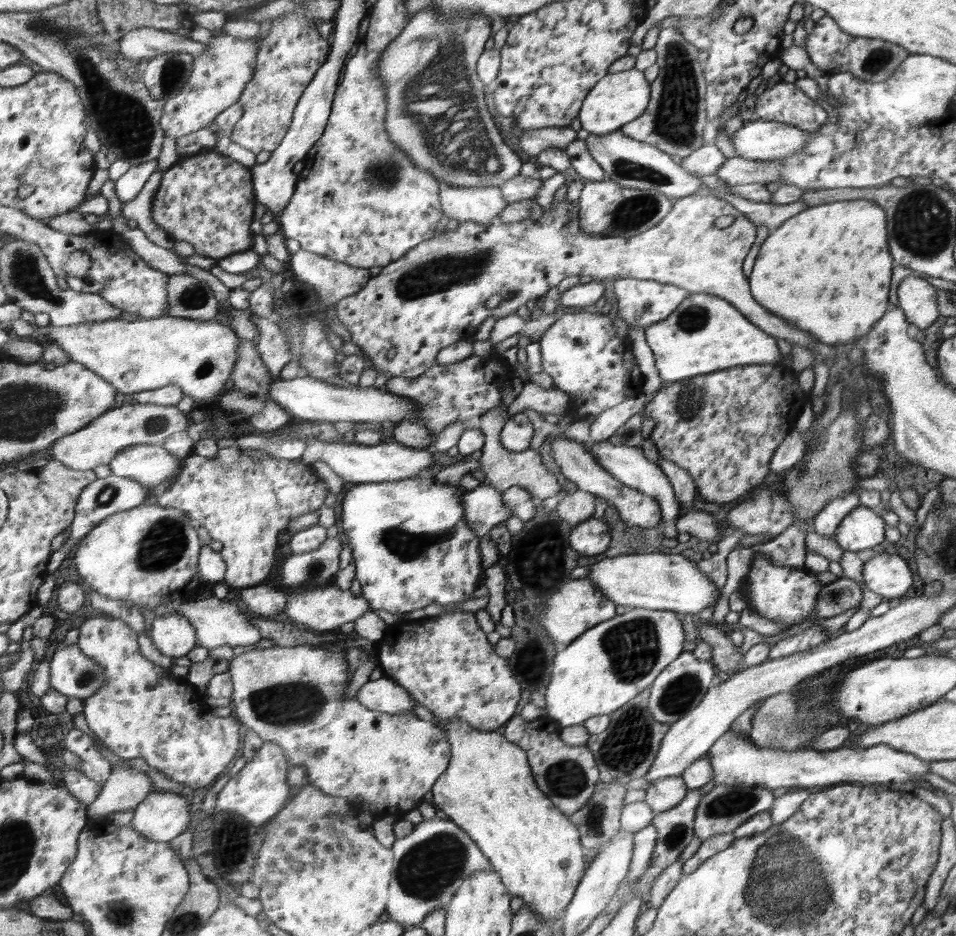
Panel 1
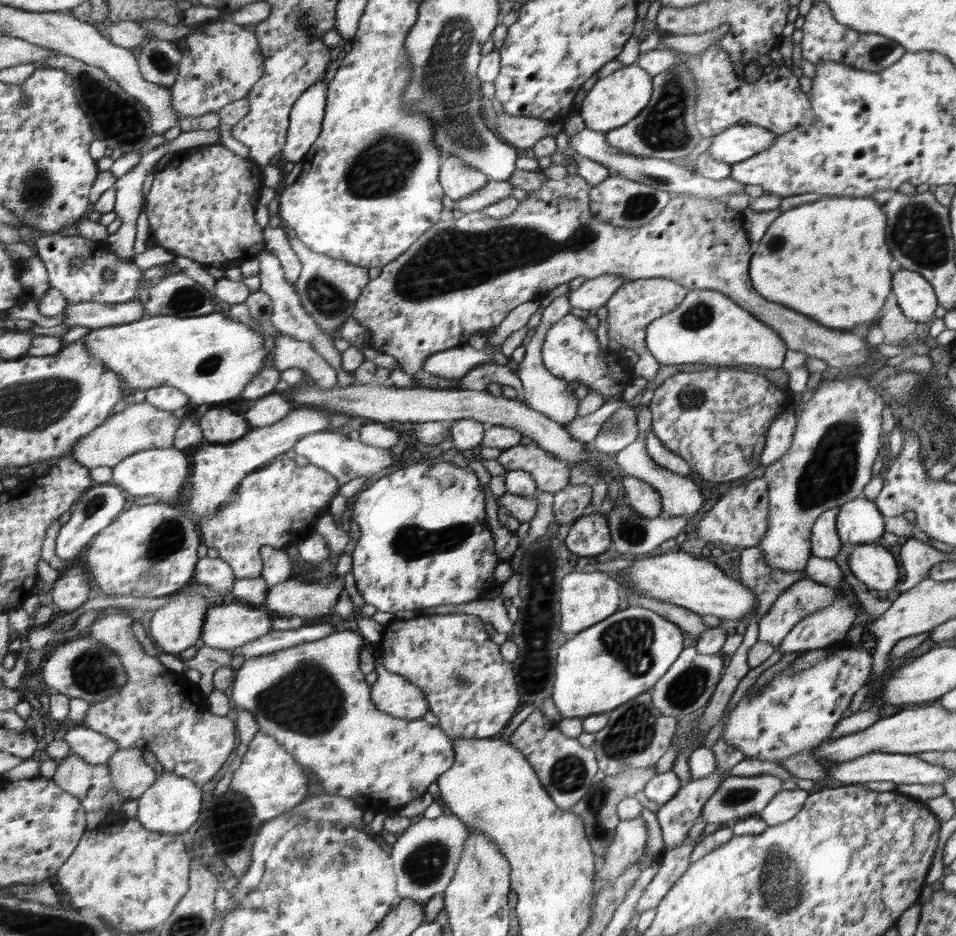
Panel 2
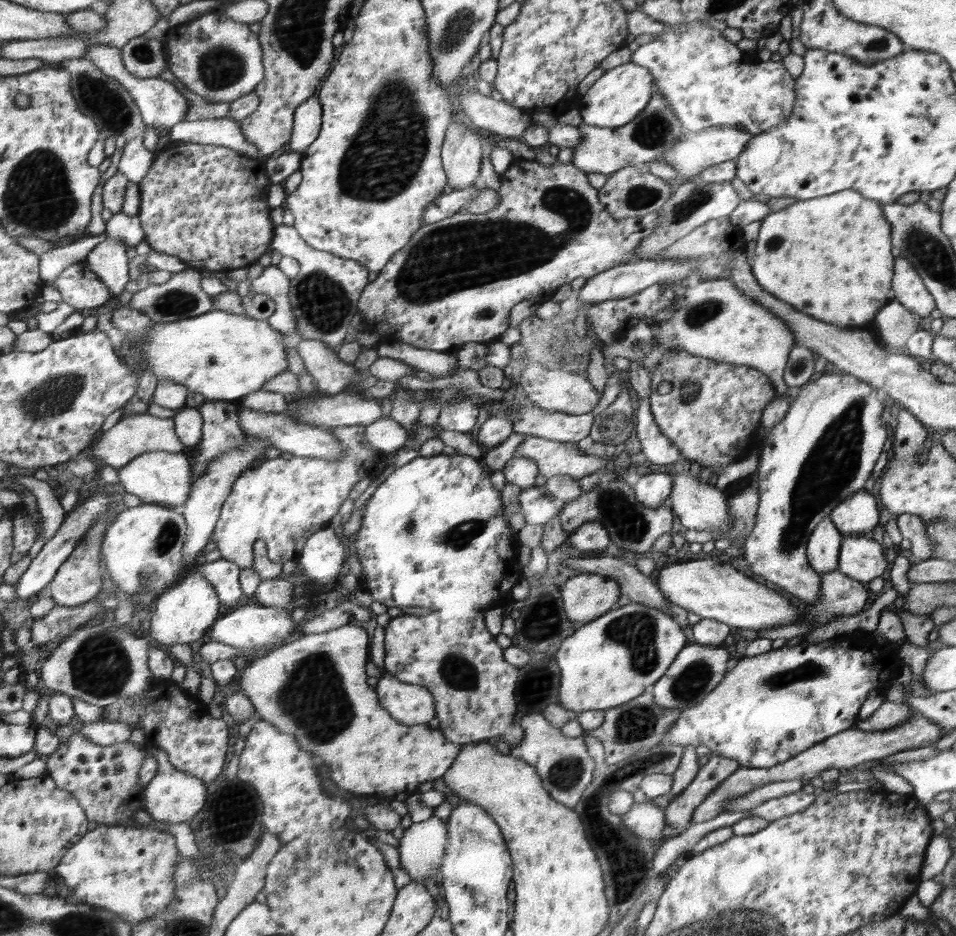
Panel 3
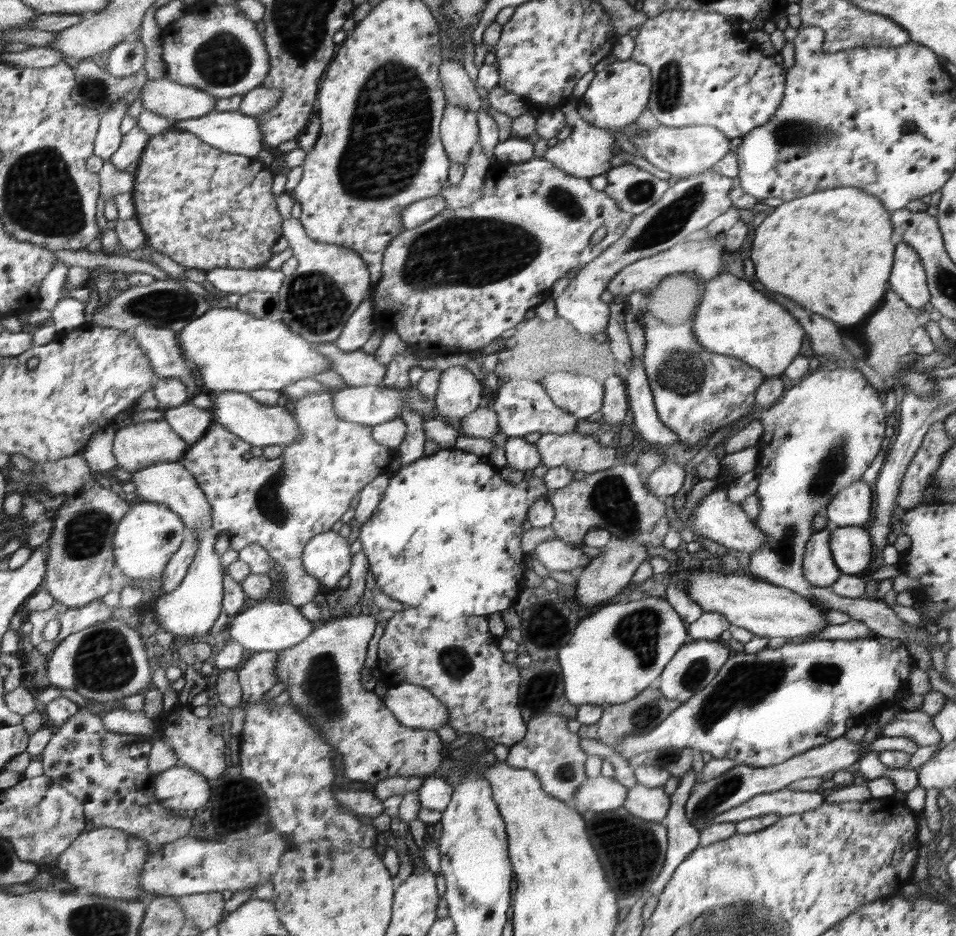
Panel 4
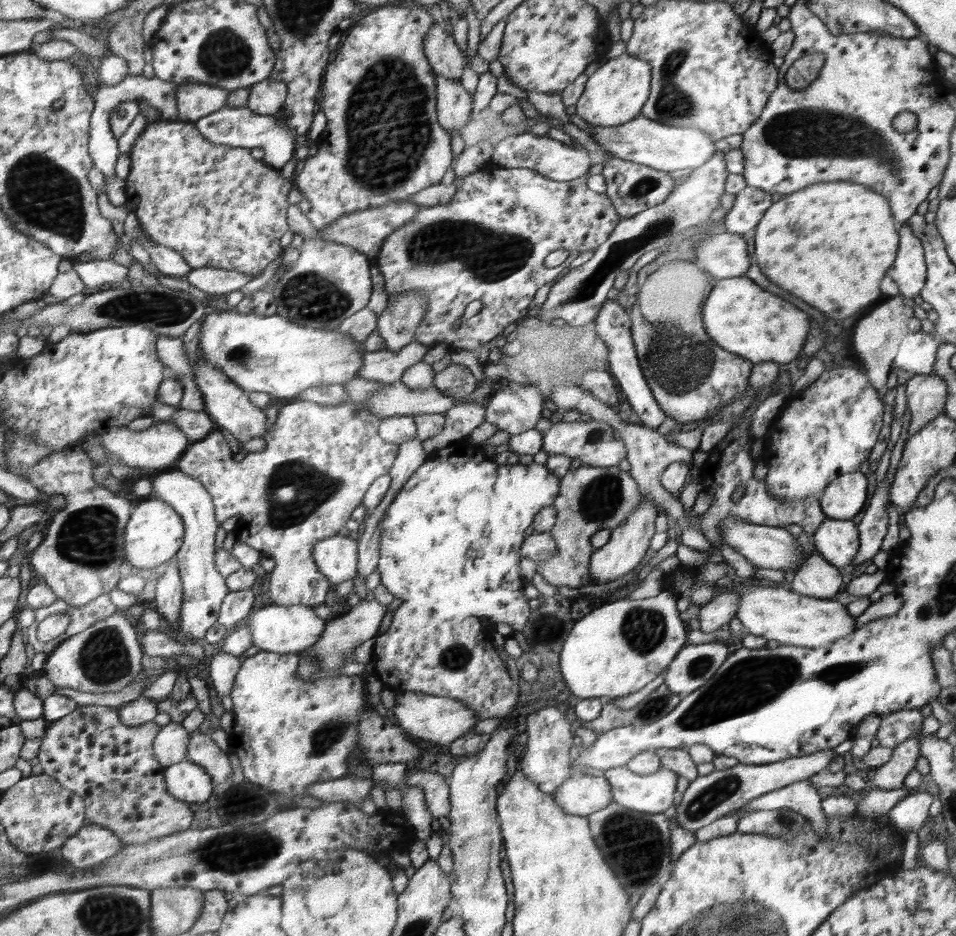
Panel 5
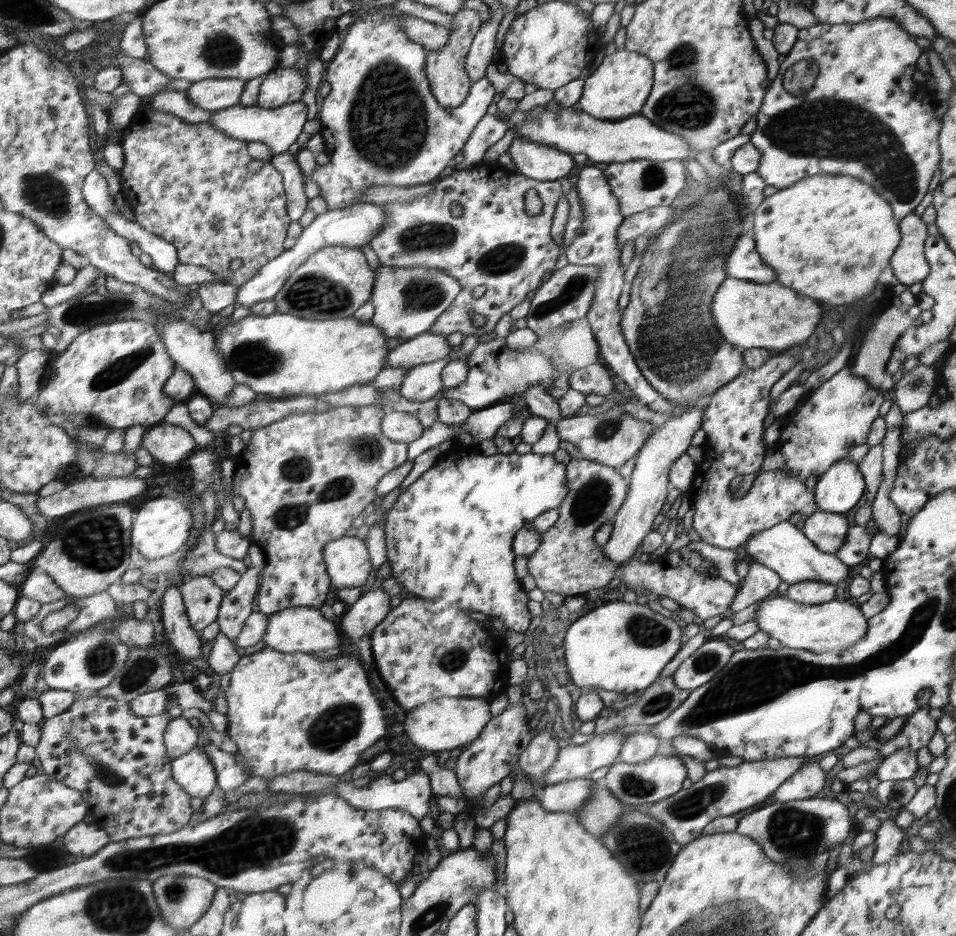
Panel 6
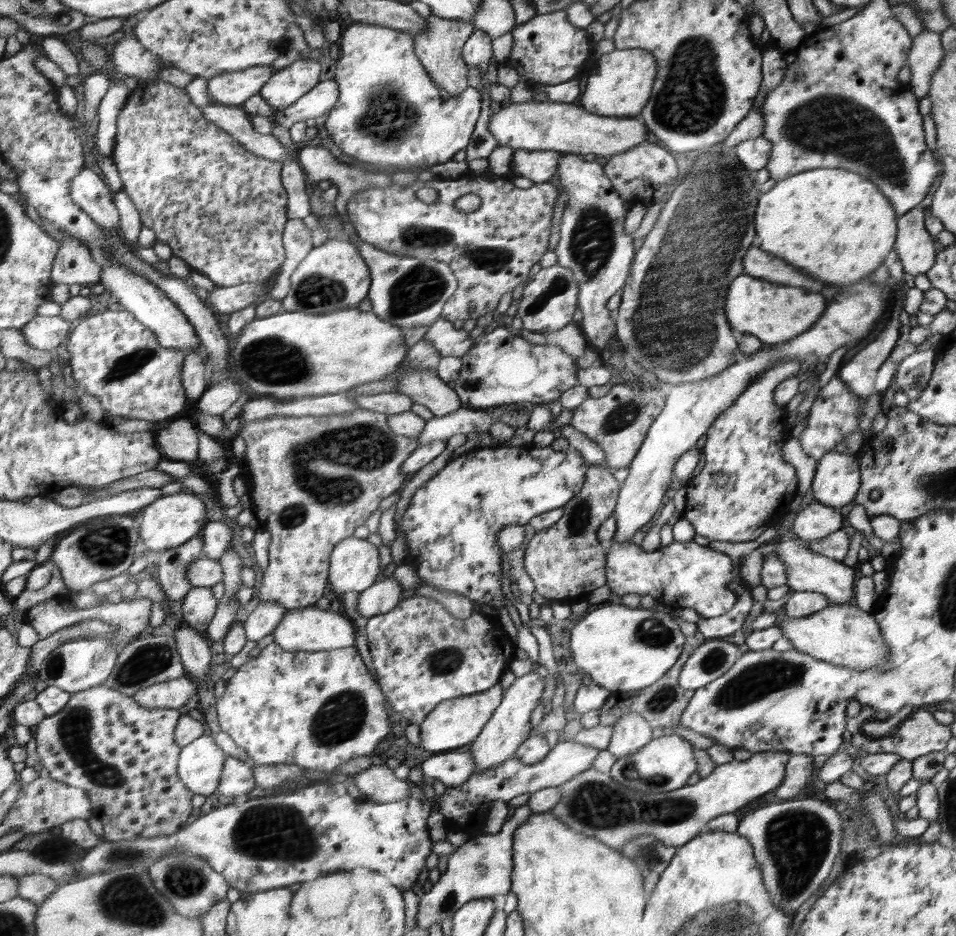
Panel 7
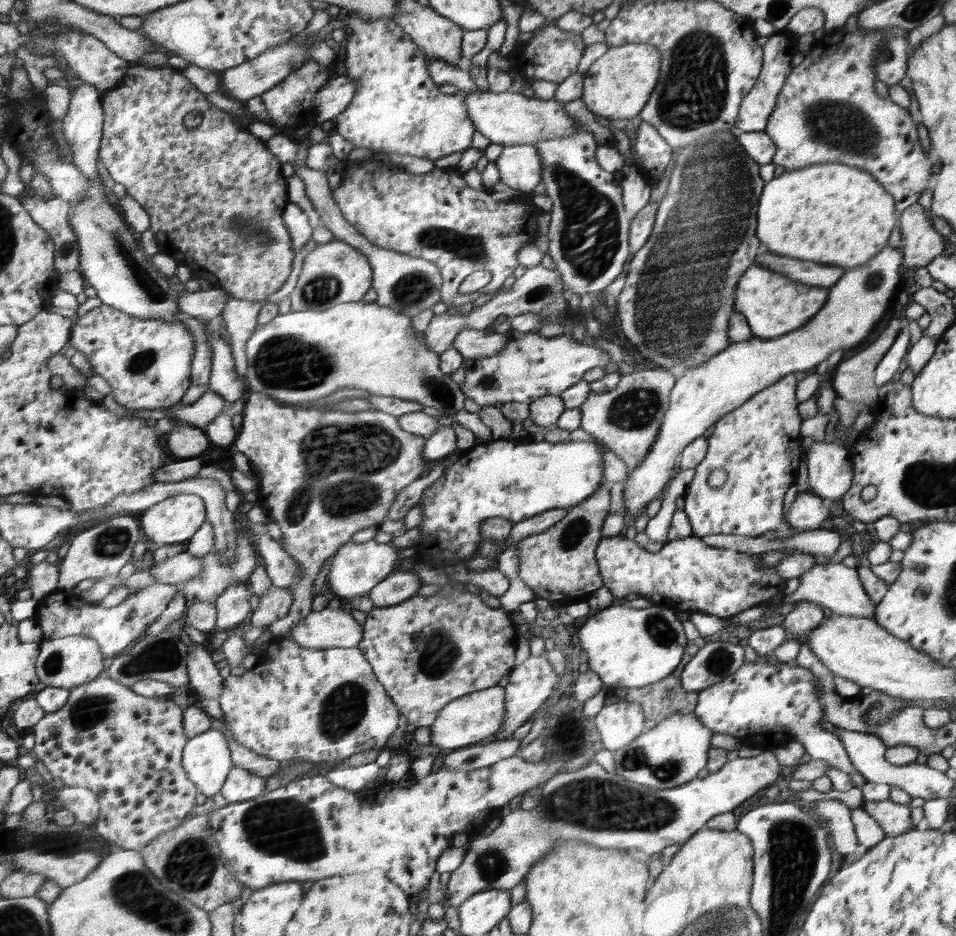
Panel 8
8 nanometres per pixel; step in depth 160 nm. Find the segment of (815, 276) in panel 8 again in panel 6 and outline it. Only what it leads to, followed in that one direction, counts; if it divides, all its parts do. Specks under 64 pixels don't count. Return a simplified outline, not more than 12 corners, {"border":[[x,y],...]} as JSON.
{"border":[[750,236],[727,256],[728,277],[770,282],[776,274],[760,260]]}

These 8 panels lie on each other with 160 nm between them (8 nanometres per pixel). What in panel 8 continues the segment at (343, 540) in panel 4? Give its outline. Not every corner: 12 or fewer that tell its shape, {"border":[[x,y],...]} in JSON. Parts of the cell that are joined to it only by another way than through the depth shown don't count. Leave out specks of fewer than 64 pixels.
{"border":[[348,542],[327,576],[329,594],[368,596],[408,551]]}

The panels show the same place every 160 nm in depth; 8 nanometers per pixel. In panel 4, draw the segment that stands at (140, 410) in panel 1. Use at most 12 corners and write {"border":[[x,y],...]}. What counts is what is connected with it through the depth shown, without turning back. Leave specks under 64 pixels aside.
{"border":[[170,423],[119,429],[114,454],[134,474],[156,462],[180,462],[190,446]]}

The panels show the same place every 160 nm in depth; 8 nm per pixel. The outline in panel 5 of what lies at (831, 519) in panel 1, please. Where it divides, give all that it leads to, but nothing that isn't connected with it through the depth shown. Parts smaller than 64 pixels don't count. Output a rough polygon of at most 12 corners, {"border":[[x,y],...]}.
{"border":[[816,549],[788,588],[809,597],[840,597],[842,575]]}

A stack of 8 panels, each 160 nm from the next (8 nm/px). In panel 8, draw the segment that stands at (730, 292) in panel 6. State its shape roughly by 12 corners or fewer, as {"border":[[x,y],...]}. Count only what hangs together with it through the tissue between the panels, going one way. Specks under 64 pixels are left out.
{"border":[[760,266],[744,274],[735,312],[754,338],[807,325],[826,288]]}

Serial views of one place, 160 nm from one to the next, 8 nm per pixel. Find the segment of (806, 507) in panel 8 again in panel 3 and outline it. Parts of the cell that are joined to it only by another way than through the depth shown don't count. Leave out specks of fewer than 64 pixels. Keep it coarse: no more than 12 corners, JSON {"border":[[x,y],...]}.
{"border":[[843,535],[840,572],[868,584],[889,567],[870,535]]}

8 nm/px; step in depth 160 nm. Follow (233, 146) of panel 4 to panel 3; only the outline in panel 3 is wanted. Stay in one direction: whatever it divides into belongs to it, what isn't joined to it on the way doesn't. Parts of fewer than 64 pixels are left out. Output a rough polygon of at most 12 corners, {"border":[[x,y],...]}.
{"border":[[228,118],[180,121],[171,142],[213,144],[258,156]]}

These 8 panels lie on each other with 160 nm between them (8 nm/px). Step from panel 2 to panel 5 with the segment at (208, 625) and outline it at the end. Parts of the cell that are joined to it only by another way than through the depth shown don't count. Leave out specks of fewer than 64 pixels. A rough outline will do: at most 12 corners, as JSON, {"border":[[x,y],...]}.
{"border":[[269,605],[243,623],[254,646],[298,654],[327,621],[312,607]]}

